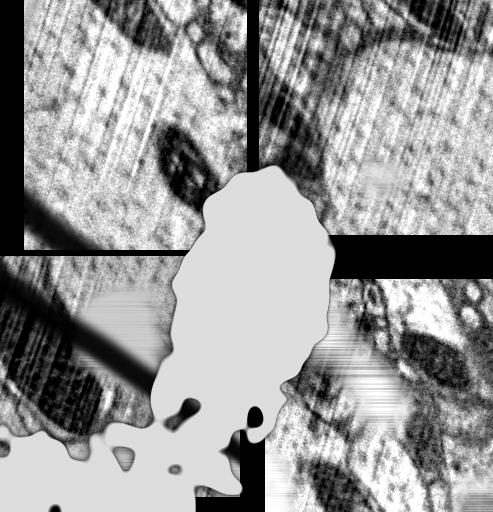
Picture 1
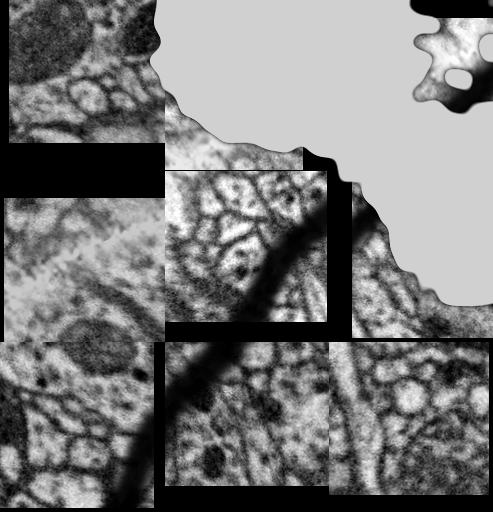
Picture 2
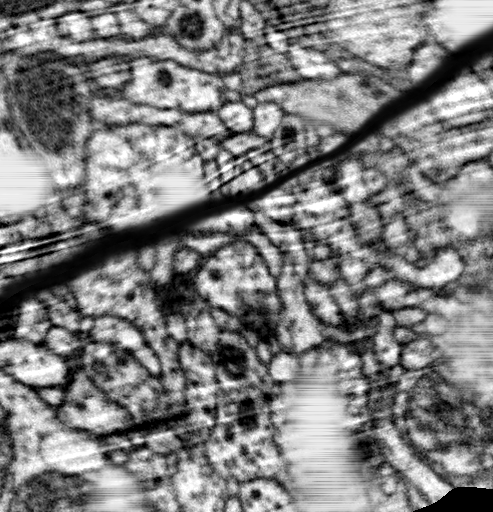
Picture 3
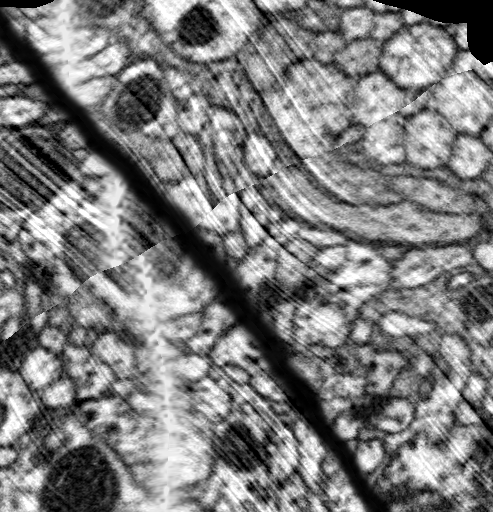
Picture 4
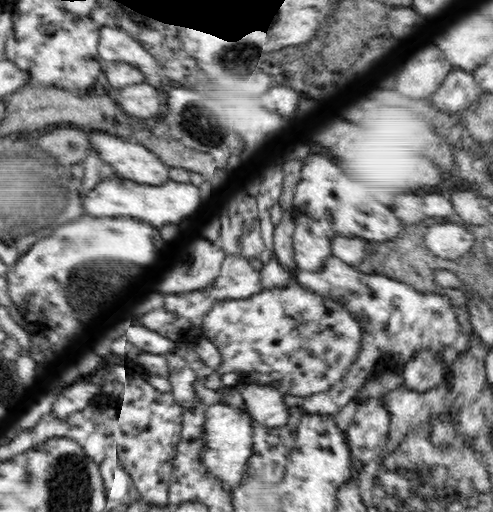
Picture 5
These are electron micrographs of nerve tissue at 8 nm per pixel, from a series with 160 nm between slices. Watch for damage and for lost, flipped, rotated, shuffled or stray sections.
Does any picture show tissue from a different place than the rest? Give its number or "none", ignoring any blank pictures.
1

